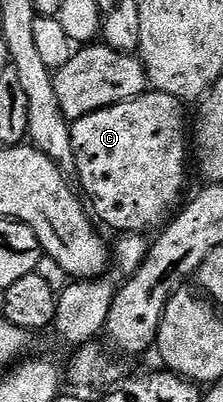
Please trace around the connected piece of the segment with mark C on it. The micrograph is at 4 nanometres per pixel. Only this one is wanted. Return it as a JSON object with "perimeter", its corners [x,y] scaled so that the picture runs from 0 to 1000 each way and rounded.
{"perimeter":[[[664,226],[628,241],[417,276],[318,311],[318,363],[341,423],[359,433],[372,428],[390,440],[480,440],[480,450],[381,453],[368,478],[422,537],[448,552],[462,547],[489,567],[520,570],[520,582],[673,582],[673,570],[709,572],[771,537],[789,512],[825,498],[821,468],[839,460],[848,301],[839,311],[839,281],[821,271],[834,271],[825,254],[776,236]]]}

